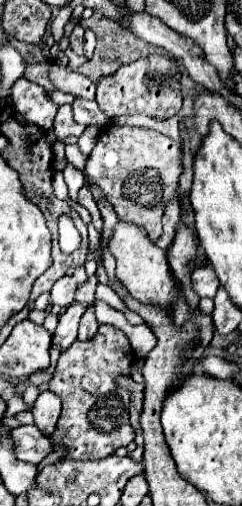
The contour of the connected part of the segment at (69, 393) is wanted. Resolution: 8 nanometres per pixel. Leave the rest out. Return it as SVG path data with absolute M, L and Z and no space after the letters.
M106 325L106 333L98 331L88 341L74 341L70 349L60 355L48 389L62 399L62 415L50 441L54 449L66 449L64 459L102 459L134 441L128 415L130 391L118 385L118 377L130 375L132 363L134 349L128 337L114 325Z

